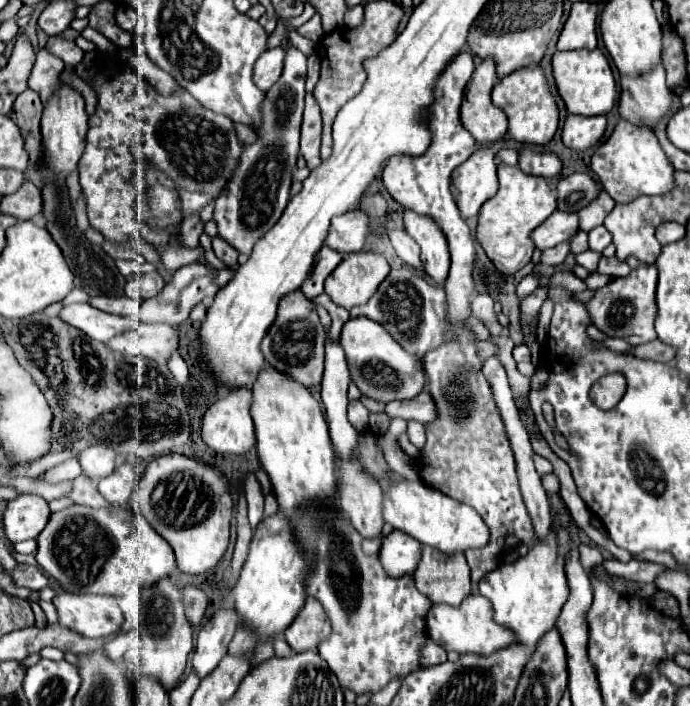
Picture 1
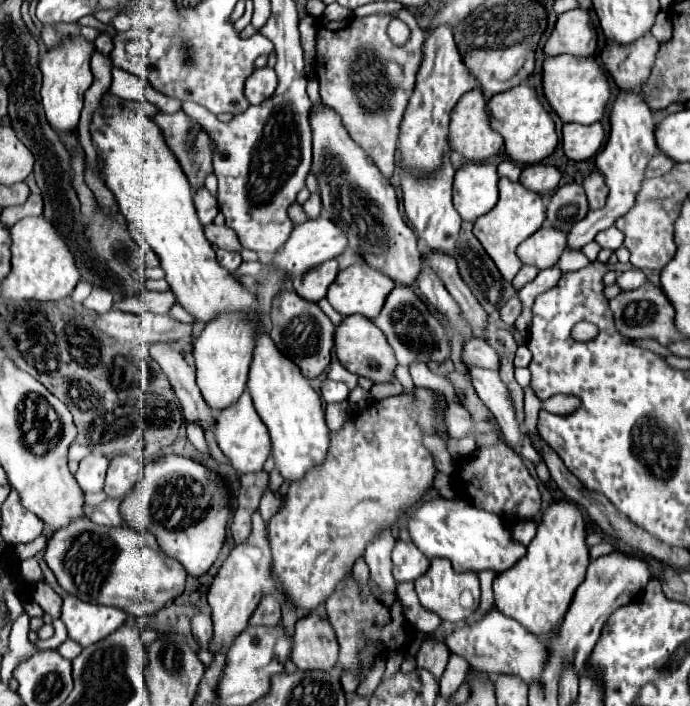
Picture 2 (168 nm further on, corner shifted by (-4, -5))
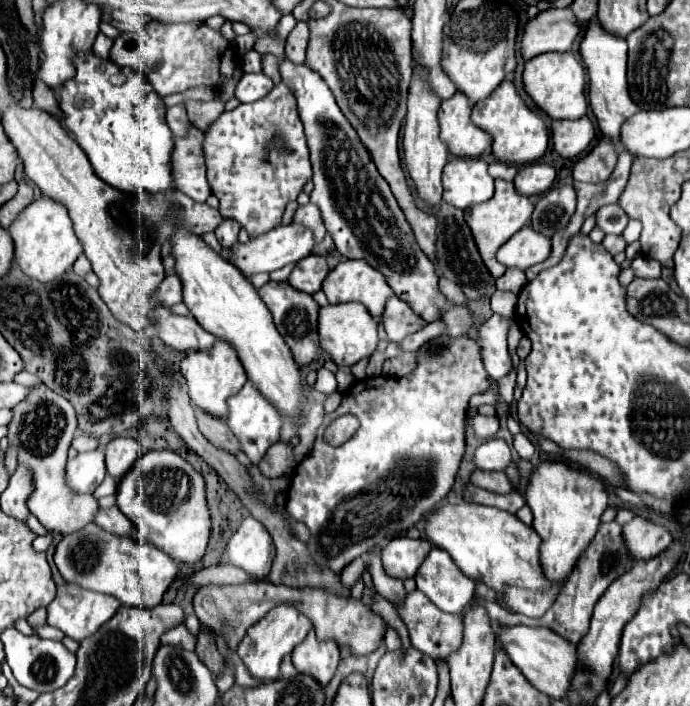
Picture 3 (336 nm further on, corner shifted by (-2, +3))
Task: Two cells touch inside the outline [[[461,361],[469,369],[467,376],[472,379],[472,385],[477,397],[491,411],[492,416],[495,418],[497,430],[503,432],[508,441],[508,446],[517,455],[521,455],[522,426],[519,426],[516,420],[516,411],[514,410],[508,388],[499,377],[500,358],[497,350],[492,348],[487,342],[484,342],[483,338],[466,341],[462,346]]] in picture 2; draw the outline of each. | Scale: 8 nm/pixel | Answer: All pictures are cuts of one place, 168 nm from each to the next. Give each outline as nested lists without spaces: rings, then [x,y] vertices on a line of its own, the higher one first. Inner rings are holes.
[[[484,339],[466,341],[462,346],[461,361],[466,367],[480,366],[489,370],[498,371],[500,358],[497,350]]]
[[[469,366],[468,375],[481,403],[491,411],[496,420],[497,430],[501,430],[508,446],[521,455],[522,426],[516,420],[508,388],[499,377],[499,371]]]

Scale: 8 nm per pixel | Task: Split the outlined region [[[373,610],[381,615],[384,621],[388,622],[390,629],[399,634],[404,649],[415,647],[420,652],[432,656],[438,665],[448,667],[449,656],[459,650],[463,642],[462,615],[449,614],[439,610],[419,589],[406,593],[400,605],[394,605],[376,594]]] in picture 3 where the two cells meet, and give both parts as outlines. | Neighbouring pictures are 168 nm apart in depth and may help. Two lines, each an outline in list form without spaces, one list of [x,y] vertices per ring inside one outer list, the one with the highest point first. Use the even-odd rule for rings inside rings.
[[[419,589],[406,593],[403,602],[394,607],[403,623],[407,625],[412,647],[432,656],[438,665],[448,667],[449,656],[459,650],[463,642],[462,615],[449,614],[439,610]]]
[[[376,594],[373,602],[373,610],[378,615],[381,615],[384,621],[388,622],[390,629],[395,630],[399,634],[401,645],[404,649],[412,647],[407,625],[403,623],[403,620],[401,620],[401,617],[395,611],[394,604]]]

